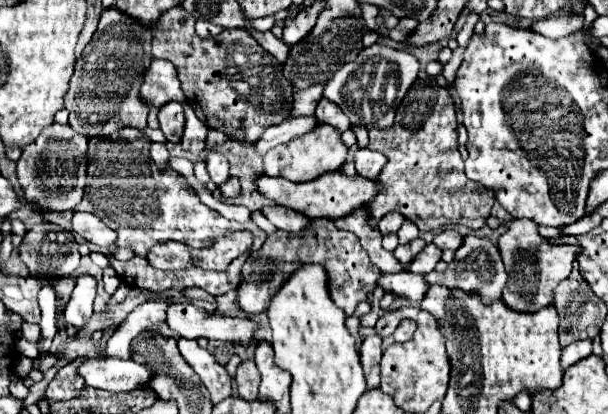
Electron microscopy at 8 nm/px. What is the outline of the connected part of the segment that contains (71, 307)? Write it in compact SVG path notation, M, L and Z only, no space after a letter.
M79 275L77 285L71 293L71 299L65 305L63 321L65 325L73 325L77 329L83 329L93 315L93 299L95 299L97 281L91 275Z

